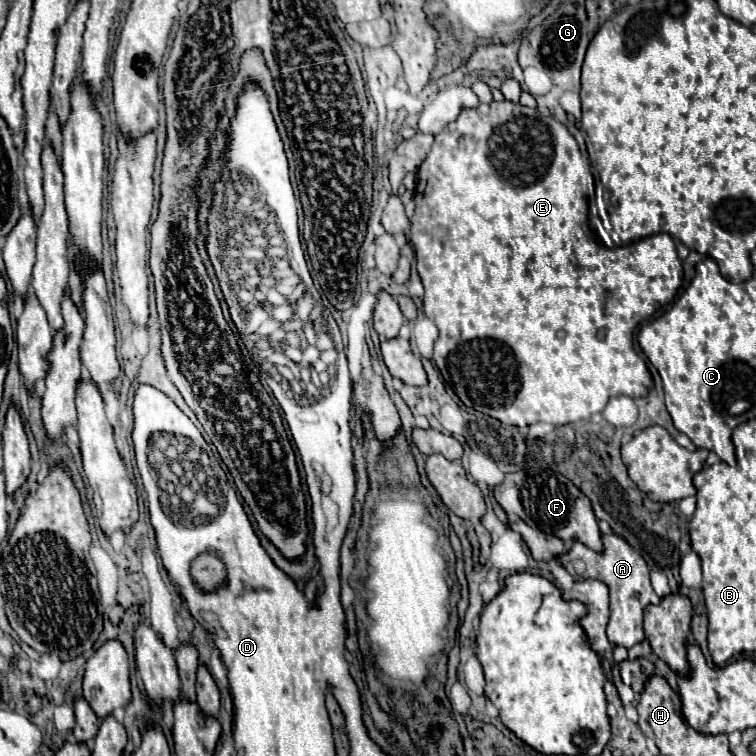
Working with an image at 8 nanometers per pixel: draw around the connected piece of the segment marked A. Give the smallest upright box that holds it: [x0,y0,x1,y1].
[555,532,659,648]

